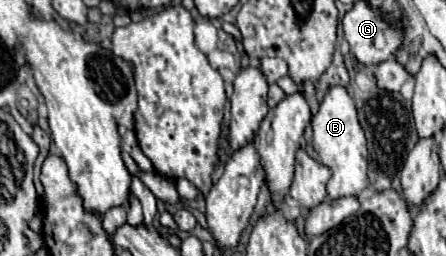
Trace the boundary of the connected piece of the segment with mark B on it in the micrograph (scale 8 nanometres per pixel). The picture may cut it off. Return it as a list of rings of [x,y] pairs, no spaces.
[[[332,86],[324,100],[320,102],[320,110],[312,116],[312,146],[320,156],[320,162],[332,170],[328,180],[328,196],[342,198],[342,196],[358,196],[364,188],[370,186],[366,170],[368,170],[368,150],[366,150],[366,136],[356,116],[356,106],[352,96],[344,86]]]

